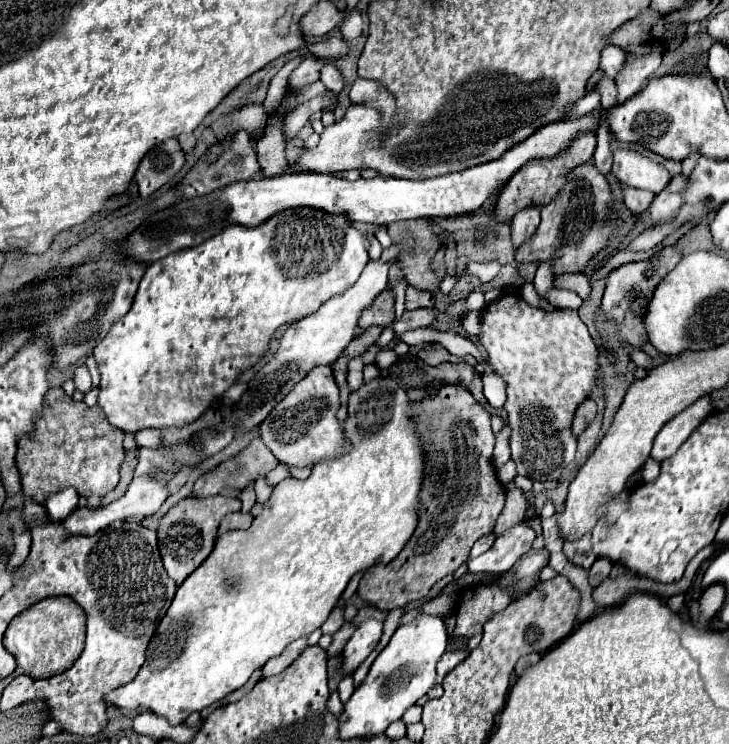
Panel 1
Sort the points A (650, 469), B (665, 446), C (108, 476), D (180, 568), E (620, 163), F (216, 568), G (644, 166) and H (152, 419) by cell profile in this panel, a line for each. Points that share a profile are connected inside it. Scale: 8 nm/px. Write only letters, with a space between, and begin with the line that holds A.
A
B
C
D
E G
F
H

